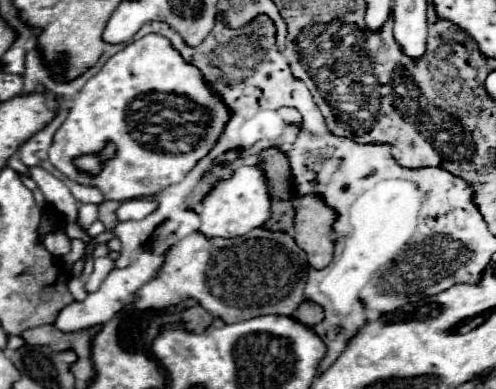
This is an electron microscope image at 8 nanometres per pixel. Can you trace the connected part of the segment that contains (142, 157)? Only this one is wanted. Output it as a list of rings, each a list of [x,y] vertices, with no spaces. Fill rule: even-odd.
[[[146,35],[138,41],[132,41],[120,53],[110,57],[106,65],[100,69],[100,73],[96,73],[82,87],[78,97],[74,97],[66,121],[58,129],[58,135],[54,135],[54,143],[50,147],[50,161],[66,177],[82,185],[92,185],[102,189],[106,199],[130,201],[130,199],[150,197],[160,193],[168,185],[182,181],[192,171],[192,167],[202,157],[206,157],[210,149],[218,143],[230,119],[232,119],[232,109],[224,103],[214,85],[206,81],[204,73],[196,65],[188,63],[166,37]],[[108,139],[114,141],[118,147],[116,157],[106,163],[104,171],[98,177],[78,175],[74,171],[72,157],[100,151]]]

